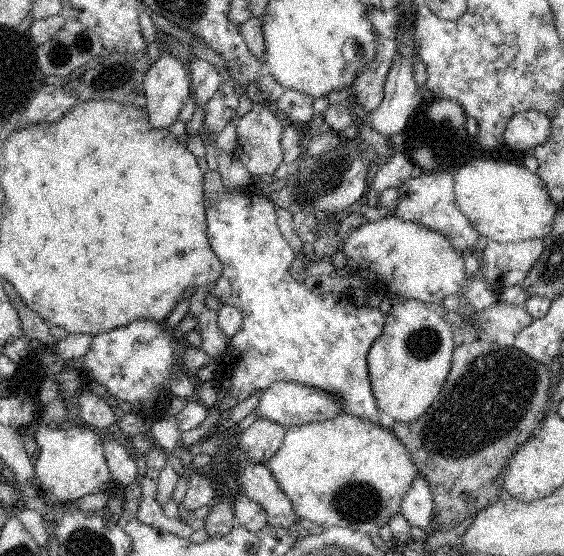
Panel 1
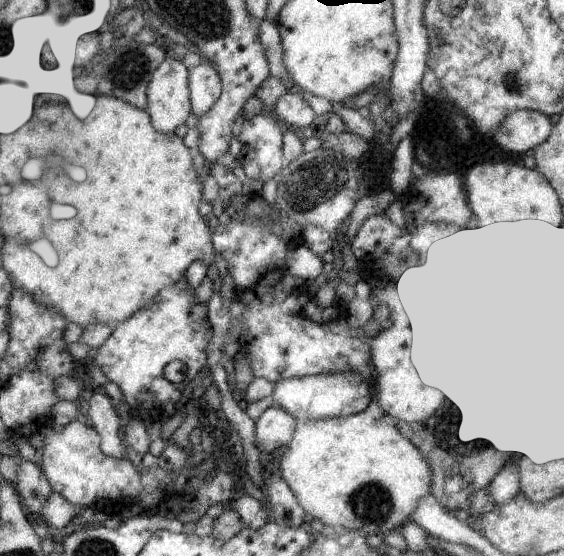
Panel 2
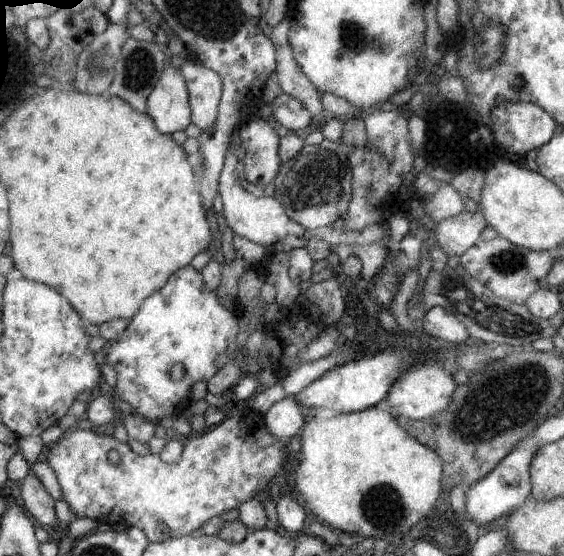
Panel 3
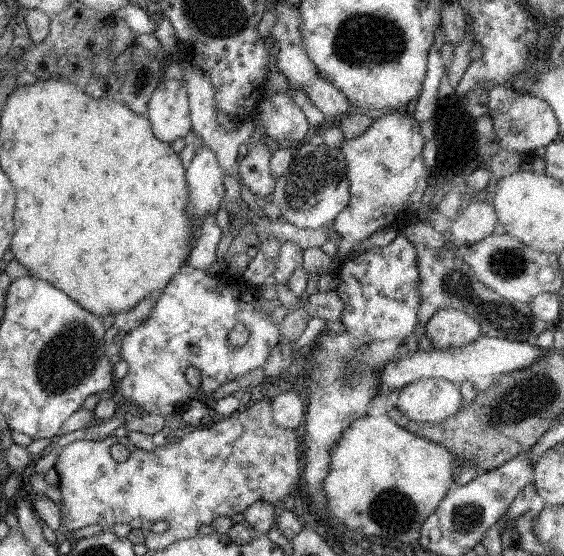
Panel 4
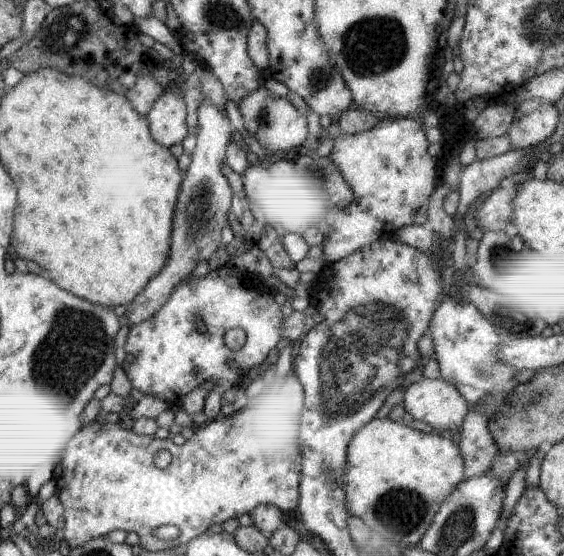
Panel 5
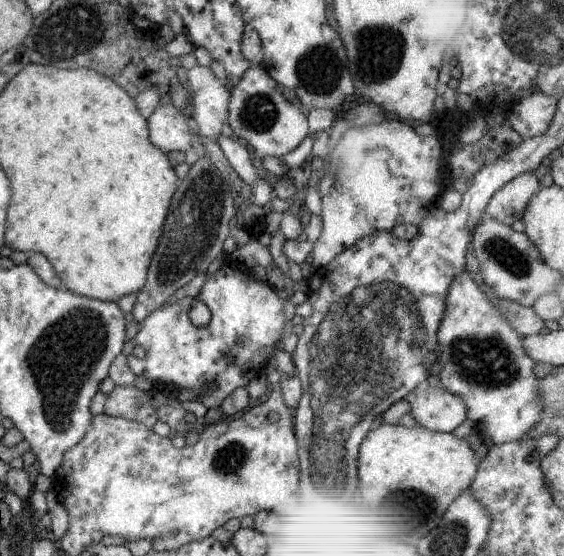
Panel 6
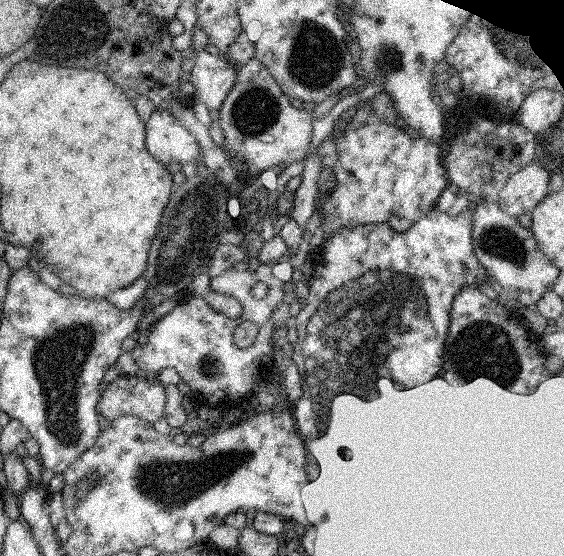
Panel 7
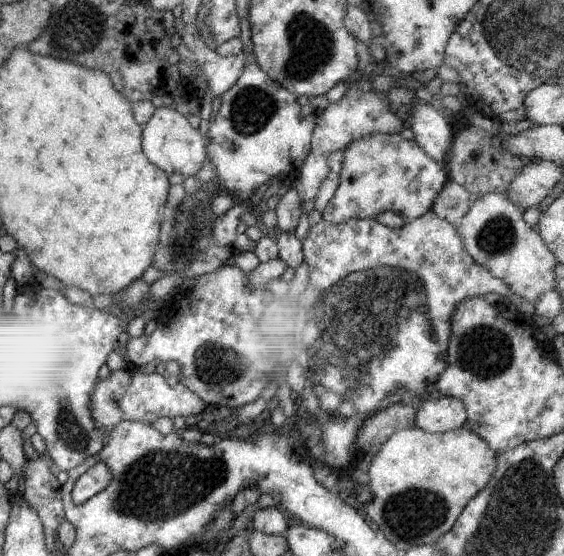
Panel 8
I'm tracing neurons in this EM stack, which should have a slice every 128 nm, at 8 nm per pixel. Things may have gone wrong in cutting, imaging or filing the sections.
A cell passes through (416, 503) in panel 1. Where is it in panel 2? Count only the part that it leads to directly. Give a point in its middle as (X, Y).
(429, 515)

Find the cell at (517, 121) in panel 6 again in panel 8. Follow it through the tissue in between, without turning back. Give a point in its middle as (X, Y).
(546, 105)

